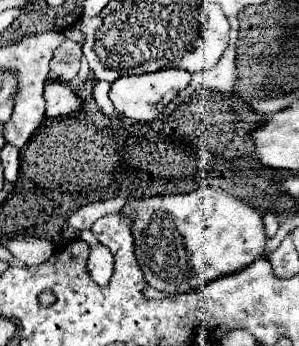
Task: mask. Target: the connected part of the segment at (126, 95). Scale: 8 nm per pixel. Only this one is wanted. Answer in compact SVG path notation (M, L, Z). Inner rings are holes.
M161 69L153 73L143 73L143 75L129 75L113 81L113 87L109 91L109 99L113 101L115 109L119 115L125 115L133 119L135 123L153 123L147 121L149 117L161 117L161 111L177 97L181 89L185 89L191 81L191 73L185 69Z

